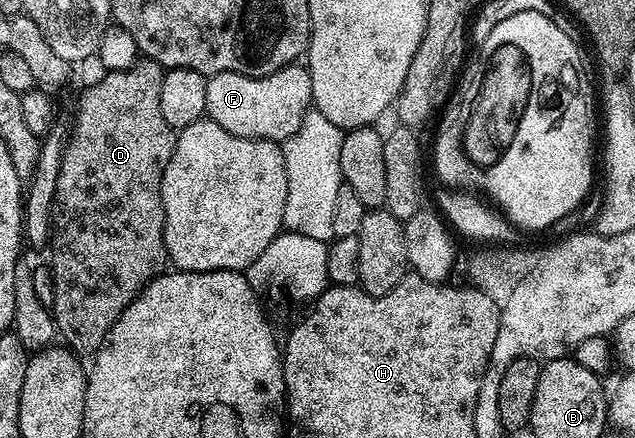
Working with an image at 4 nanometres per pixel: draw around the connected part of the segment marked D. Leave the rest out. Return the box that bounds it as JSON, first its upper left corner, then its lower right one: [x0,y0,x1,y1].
[49,60,176,355]

